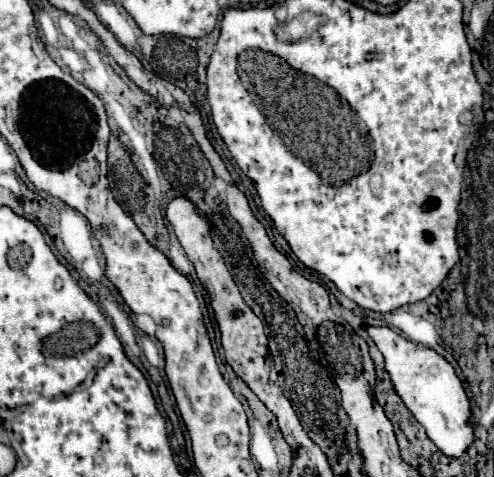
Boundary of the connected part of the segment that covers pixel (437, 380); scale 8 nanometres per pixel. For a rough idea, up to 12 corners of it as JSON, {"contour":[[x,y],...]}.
{"contour":[[374,328],[398,396],[428,438],[460,458],[474,442],[454,368]]}

